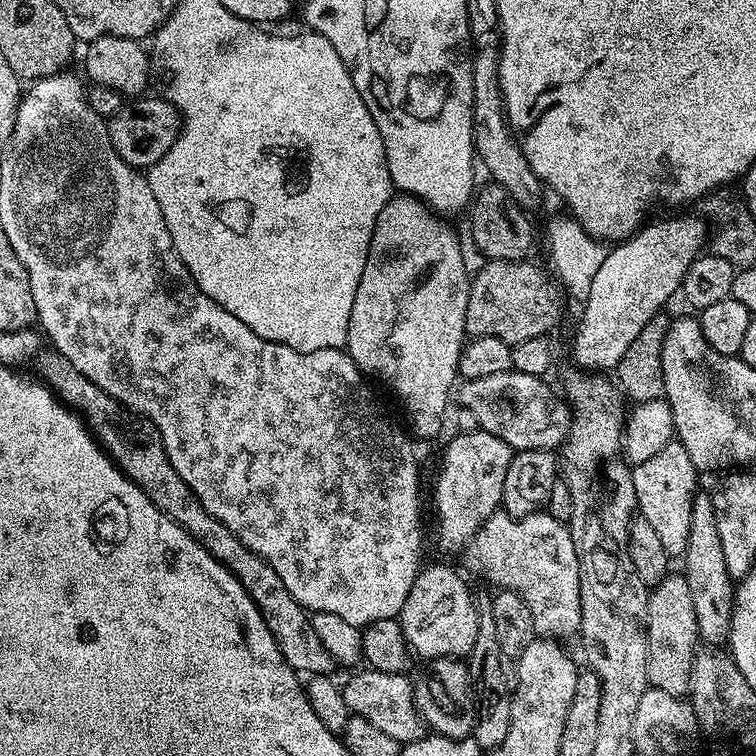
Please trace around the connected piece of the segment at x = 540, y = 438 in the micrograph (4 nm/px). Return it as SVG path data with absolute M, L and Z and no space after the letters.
M520 372L490 374L486 378L464 380L459 385L460 404L472 412L479 427L485 432L502 438L514 450L548 448L548 427L552 424L552 404L544 389L544 380L539 376Z

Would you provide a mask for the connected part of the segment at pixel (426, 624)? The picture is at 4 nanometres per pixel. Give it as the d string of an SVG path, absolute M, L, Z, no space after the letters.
M448 564L421 567L398 617L408 647L417 657L425 656L428 662L440 656L467 657L474 646L474 638L478 638L480 618L467 582Z

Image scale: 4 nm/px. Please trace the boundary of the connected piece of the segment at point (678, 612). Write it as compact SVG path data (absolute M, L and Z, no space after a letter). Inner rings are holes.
M669 574L657 588L648 594L648 613L644 619L644 629L648 632L646 646L646 678L651 687L666 690L666 694L681 698L689 695L690 678L692 677L692 663L698 651L700 631L698 618L694 614L694 598L690 598L690 586L683 574Z

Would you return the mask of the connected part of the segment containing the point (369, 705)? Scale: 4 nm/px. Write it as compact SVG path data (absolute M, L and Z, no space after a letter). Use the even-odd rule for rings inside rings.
M375 670L356 672L348 681L343 682L342 691L349 713L354 716L364 716L378 730L396 739L401 746L425 737L426 729L420 721L420 712L416 709L416 692L405 673L390 674Z

